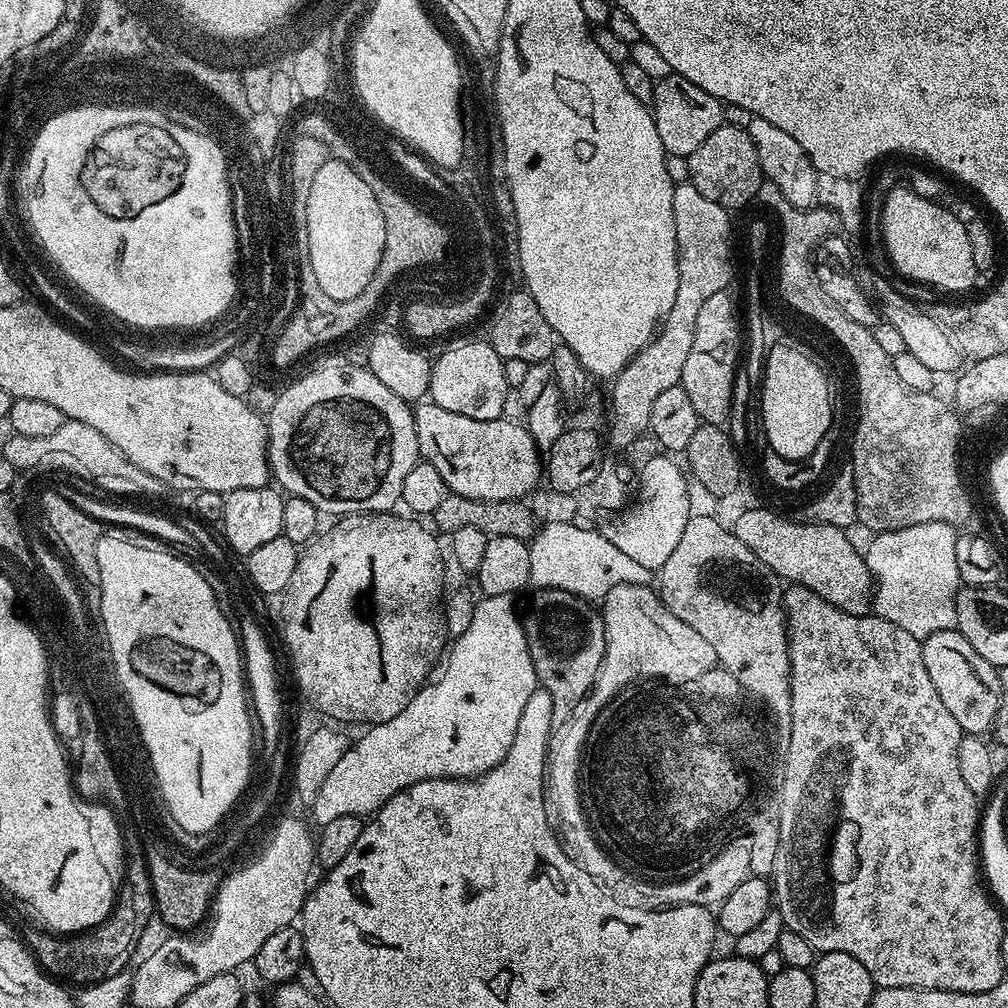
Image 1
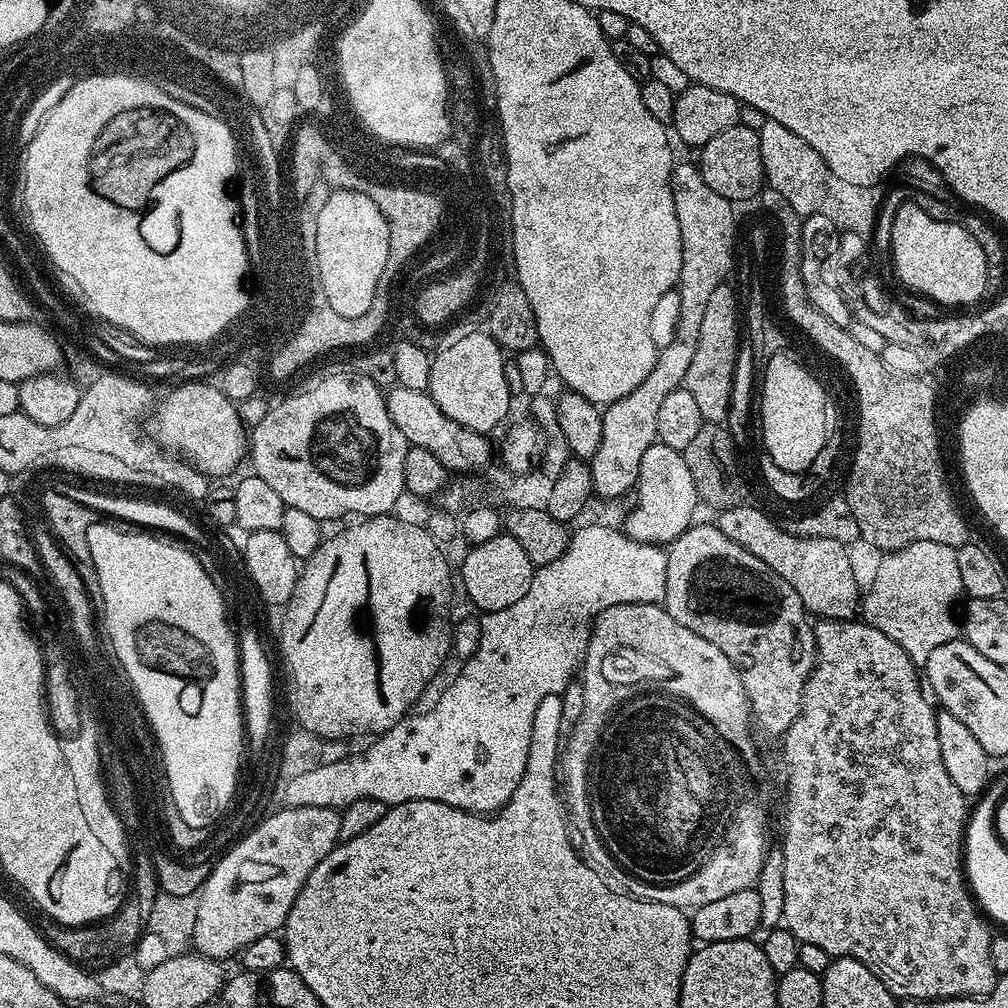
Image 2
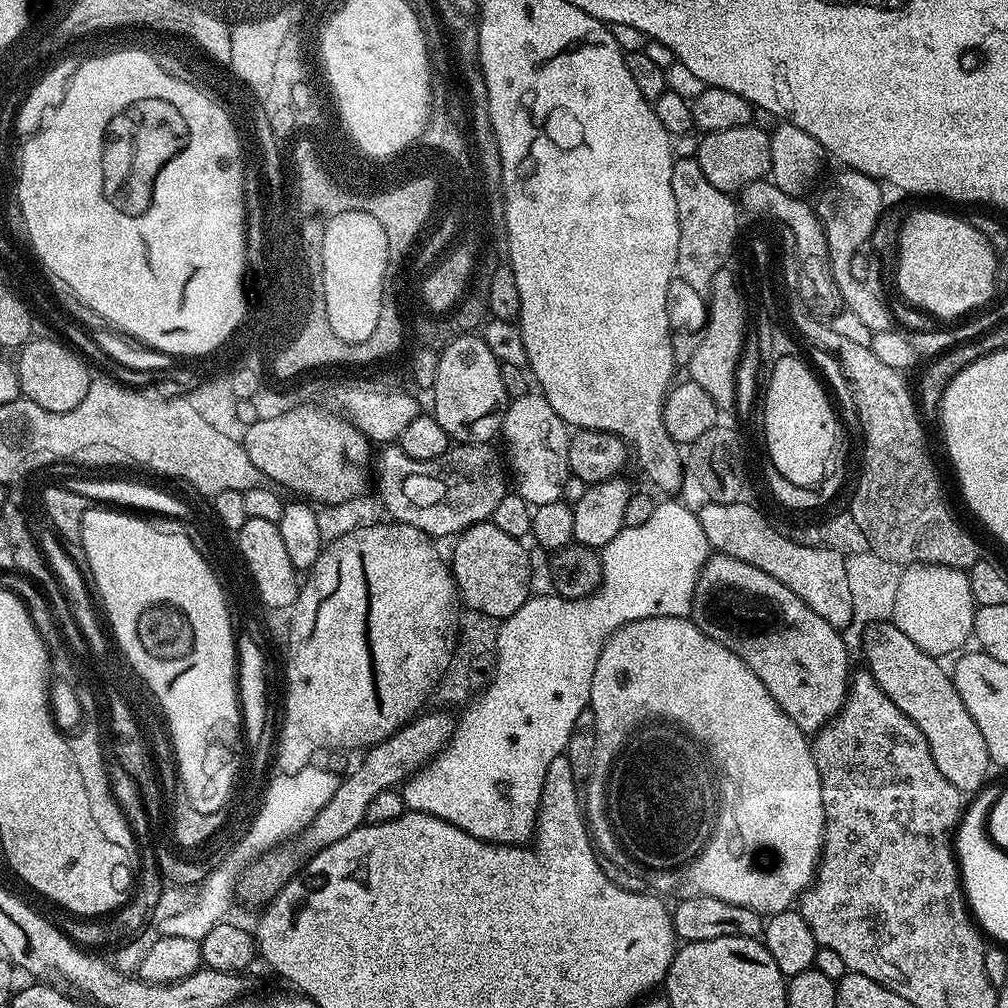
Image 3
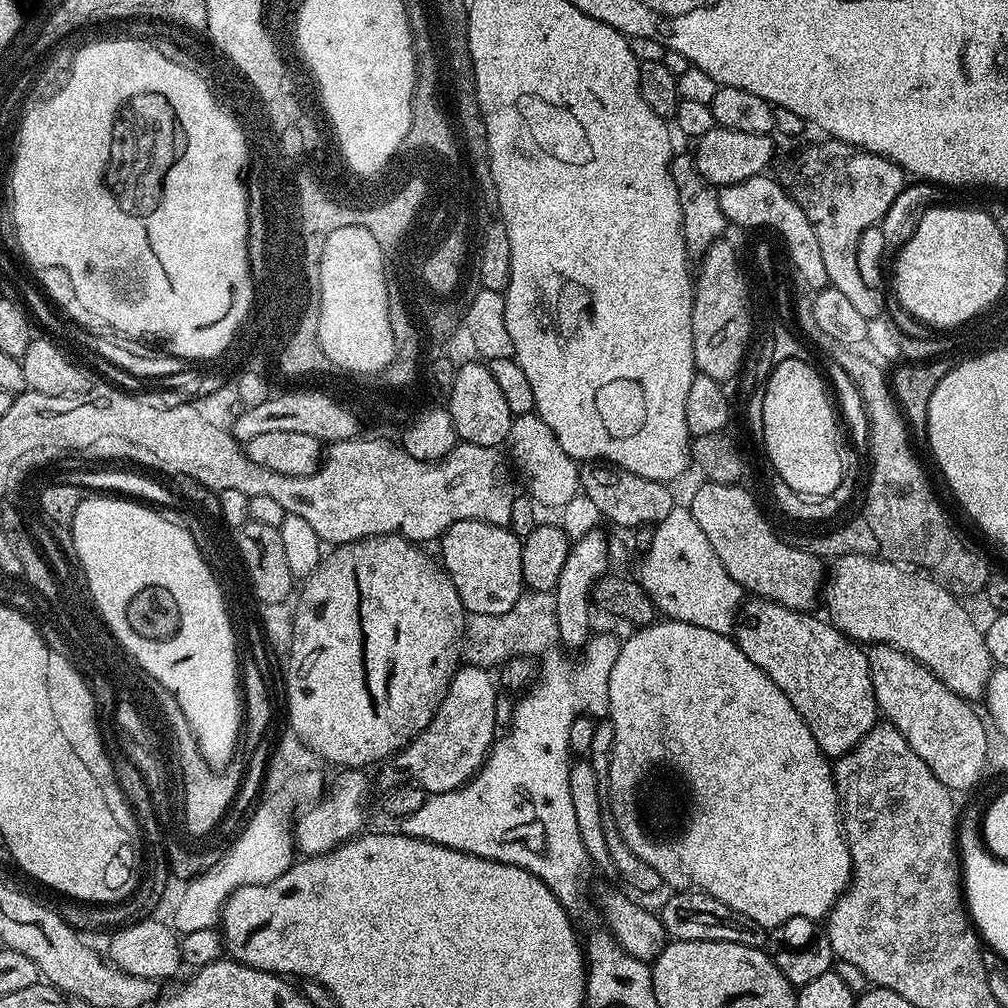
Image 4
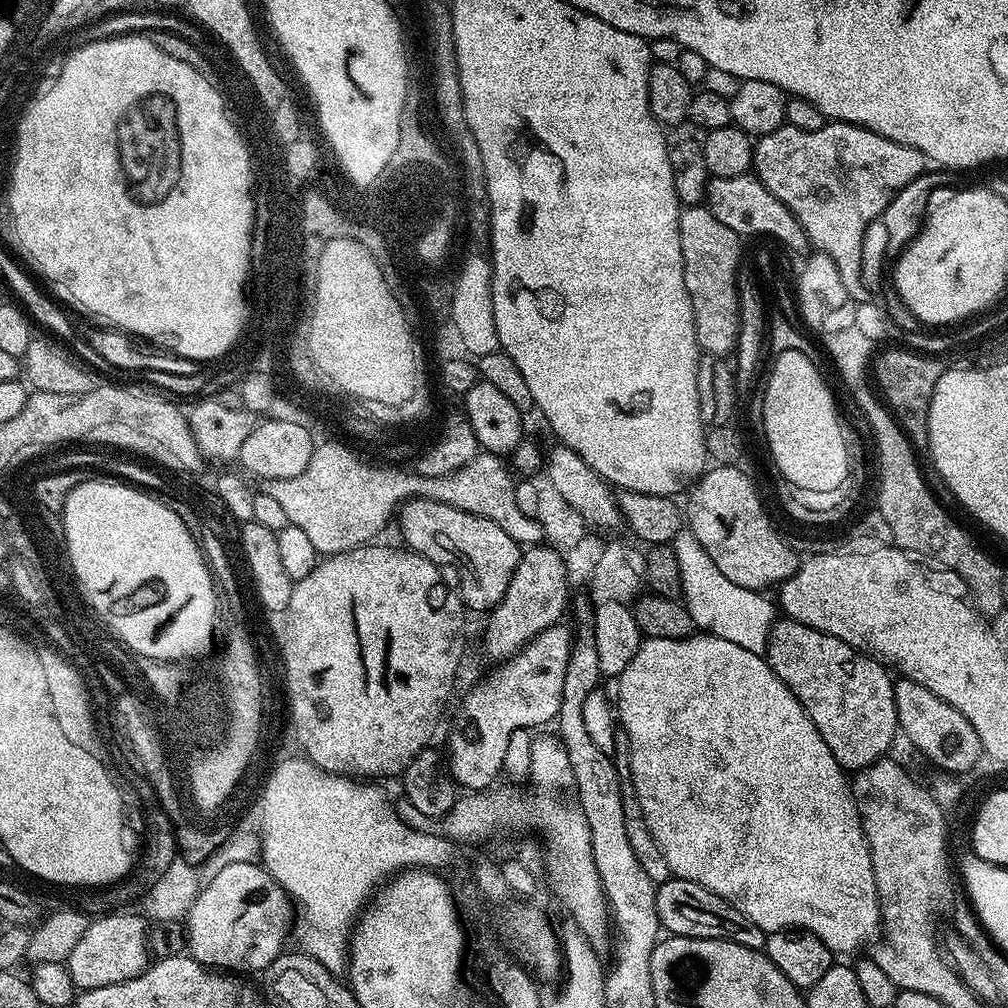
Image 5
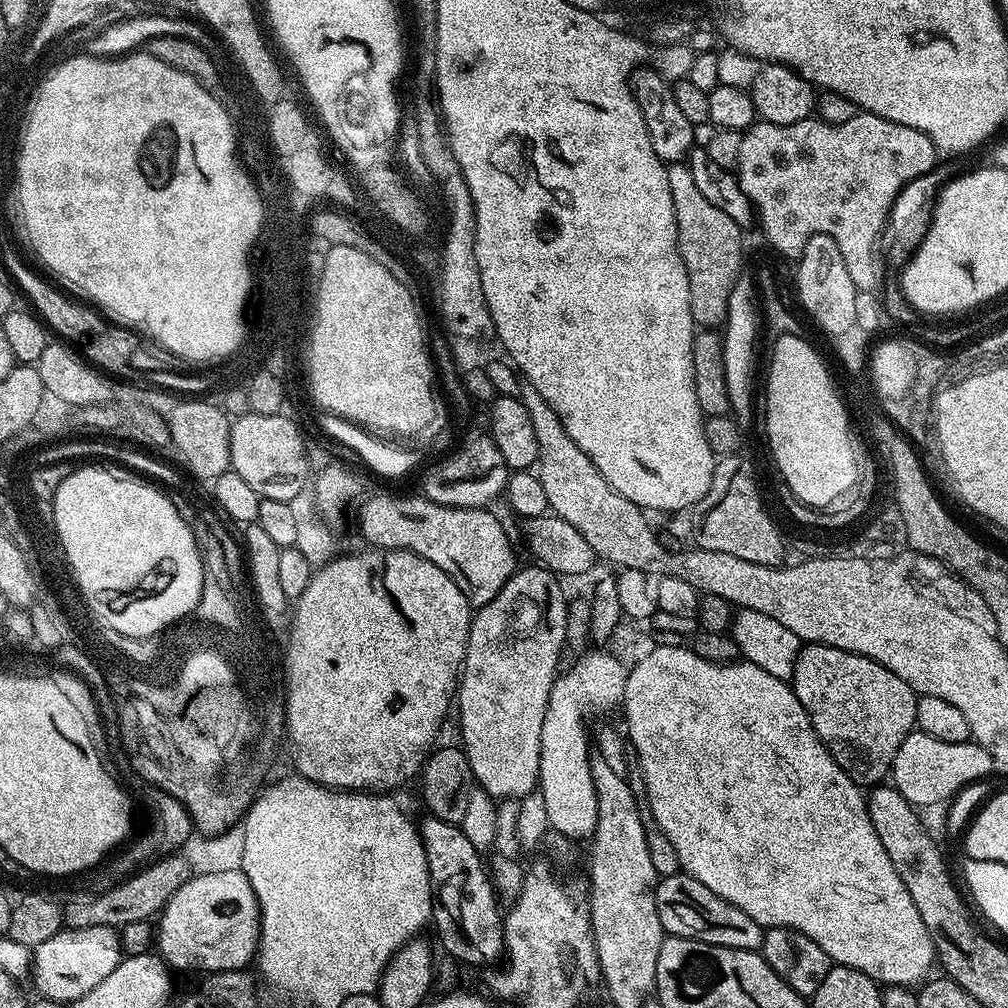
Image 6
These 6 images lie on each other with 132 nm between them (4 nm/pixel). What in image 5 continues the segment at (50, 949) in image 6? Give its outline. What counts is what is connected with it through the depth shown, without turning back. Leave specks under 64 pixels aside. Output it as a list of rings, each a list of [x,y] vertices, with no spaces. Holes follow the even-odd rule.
[[[128,910],[93,919],[86,934],[78,938],[78,946],[70,950],[66,961],[68,973],[77,989],[114,986],[145,972],[150,963],[148,930],[145,919]]]

